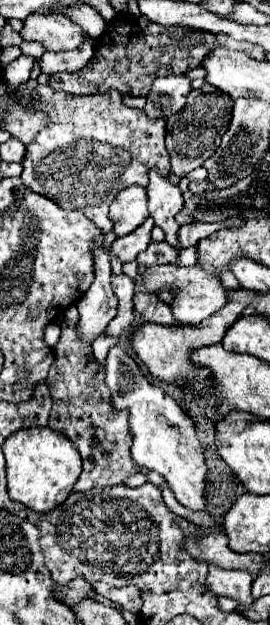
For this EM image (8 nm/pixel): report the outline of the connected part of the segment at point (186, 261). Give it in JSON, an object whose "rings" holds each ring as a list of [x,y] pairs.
{"rings":[[[189,247],[189,249],[181,249],[179,251],[179,257],[177,257],[177,261],[175,261],[175,265],[177,267],[191,267],[193,263],[195,263],[195,259],[197,259],[197,255],[195,255],[195,247]]]}

